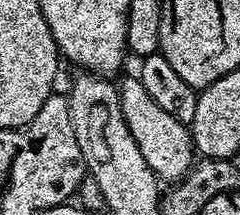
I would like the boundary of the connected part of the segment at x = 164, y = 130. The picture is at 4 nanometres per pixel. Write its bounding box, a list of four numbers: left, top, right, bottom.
[118,76,196,183]

